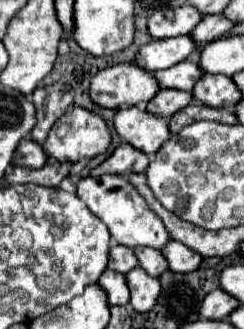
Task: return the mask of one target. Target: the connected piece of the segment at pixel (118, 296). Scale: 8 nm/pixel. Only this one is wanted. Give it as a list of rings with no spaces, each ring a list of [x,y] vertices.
[[[104,270],[102,276],[98,278],[98,286],[102,286],[102,290],[108,296],[108,304],[110,306],[124,306],[130,300],[130,290],[126,286],[126,278],[118,272],[112,270]]]

